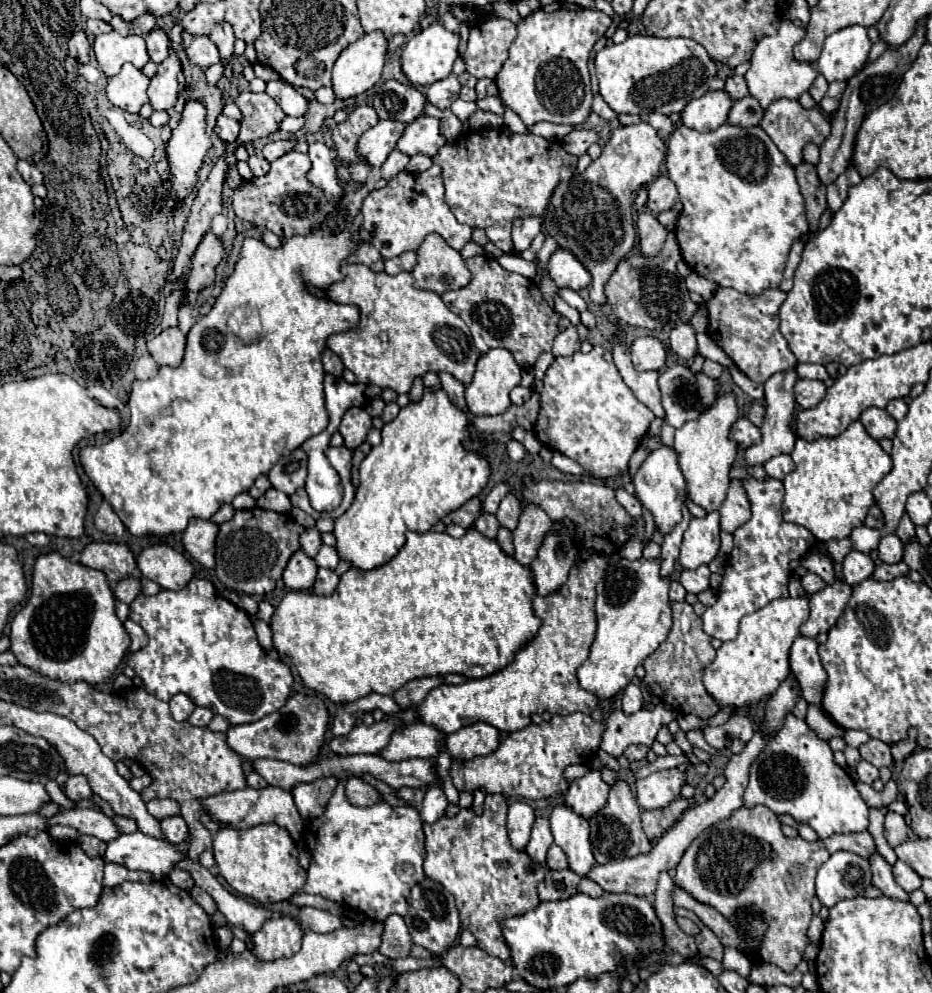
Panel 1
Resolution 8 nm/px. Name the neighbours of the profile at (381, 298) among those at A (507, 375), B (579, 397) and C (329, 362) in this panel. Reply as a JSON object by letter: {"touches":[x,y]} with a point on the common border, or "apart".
{"A":{"touches":[474,369]},"B":"apart","C":{"touches":[337,356]}}

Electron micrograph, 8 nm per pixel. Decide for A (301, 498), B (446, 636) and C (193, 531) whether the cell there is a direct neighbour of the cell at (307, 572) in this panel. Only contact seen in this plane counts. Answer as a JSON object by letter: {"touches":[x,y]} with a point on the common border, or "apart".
{"A":"apart","B":{"touches":[300,590]},"C":"apart"}

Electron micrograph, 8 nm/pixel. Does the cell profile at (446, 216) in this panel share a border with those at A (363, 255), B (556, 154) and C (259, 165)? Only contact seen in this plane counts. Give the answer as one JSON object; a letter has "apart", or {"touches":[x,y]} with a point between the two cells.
{"A":{"touches":[375,248]},"B":{"touches":[445,199]},"C":"apart"}

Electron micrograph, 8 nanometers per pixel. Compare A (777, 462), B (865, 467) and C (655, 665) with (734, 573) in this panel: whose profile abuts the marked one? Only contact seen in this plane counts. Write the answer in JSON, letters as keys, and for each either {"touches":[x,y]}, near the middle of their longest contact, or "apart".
{"A":{"touches":[775,478]},"B":{"touches":[794,522]},"C":{"touches":[703,627]}}

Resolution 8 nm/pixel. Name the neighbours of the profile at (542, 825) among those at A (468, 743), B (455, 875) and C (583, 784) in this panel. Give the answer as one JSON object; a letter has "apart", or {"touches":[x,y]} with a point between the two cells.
{"A":"apart","B":{"touches":[528,855]},"C":"apart"}

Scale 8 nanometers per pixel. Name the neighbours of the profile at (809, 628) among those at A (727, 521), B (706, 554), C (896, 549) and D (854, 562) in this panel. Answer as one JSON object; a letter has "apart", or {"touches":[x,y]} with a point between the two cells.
{"A":"apart","B":"apart","C":"apart","D":{"touches":[846,582]}}

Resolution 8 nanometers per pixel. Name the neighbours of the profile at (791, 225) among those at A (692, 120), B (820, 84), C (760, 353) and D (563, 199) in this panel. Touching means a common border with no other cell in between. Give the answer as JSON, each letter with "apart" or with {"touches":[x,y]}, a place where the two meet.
{"A":{"touches":[700,130]},"B":"apart","C":{"touches":[744,292]},"D":{"touches":[665,157]}}

